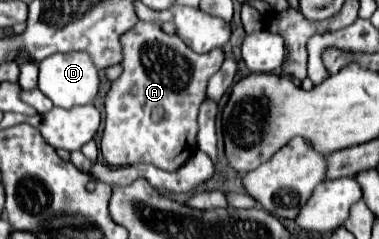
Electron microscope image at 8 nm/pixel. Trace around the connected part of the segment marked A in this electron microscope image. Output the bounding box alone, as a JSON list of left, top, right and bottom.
[100,21,224,171]

